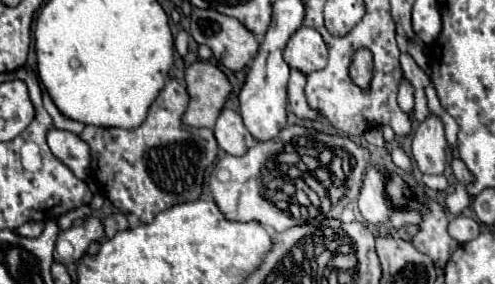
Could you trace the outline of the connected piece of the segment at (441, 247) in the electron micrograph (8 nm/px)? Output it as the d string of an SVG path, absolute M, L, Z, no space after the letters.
M429 198L429 212L423 212L419 232L413 238L413 246L427 254L437 266L445 266L449 256L457 250L457 242L447 234L445 208Z

